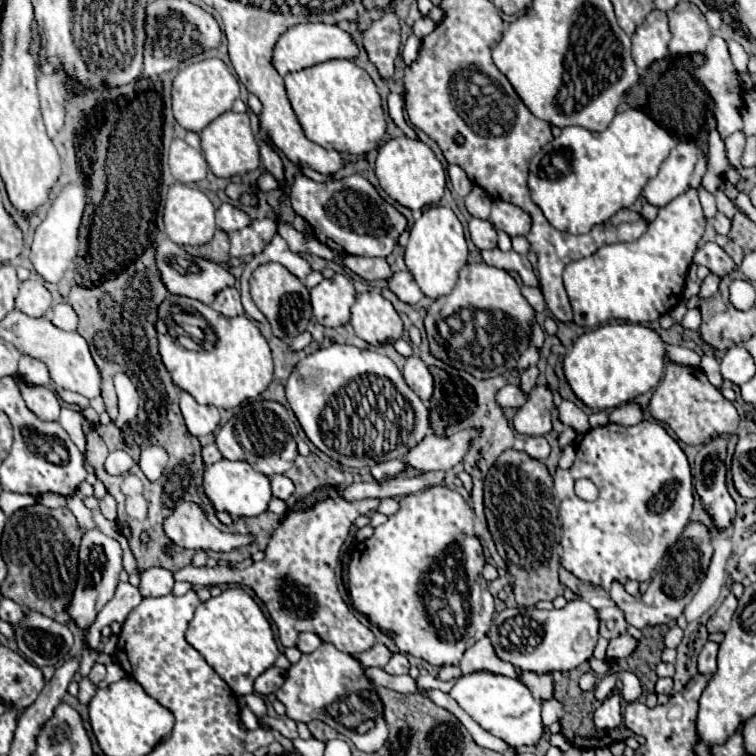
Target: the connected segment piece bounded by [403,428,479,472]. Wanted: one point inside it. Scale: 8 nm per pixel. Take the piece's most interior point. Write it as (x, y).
(435, 452)

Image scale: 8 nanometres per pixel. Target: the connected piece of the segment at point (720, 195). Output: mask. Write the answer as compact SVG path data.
M717 190L715 199L718 211L724 213L730 220L733 220L737 208L731 204L730 199L721 190Z

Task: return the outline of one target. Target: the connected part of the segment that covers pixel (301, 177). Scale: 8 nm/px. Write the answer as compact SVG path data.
M297 174L291 186L291 206L313 228L315 238L335 252L353 256L383 256L387 258L399 234L407 228L407 220L363 176L347 176L331 182L315 182L305 174Z

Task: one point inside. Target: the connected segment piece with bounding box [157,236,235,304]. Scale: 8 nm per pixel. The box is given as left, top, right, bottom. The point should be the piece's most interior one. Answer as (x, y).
(184, 274)

